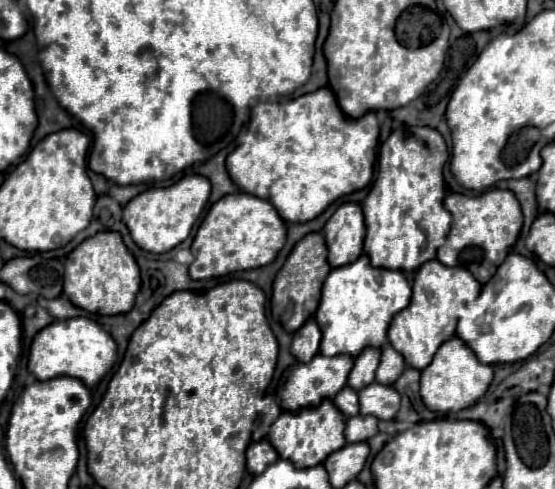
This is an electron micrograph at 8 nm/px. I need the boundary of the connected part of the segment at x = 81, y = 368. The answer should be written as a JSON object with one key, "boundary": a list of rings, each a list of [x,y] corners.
{"boundary":[[[86,316],[54,320],[46,328],[42,328],[30,346],[28,370],[36,376],[36,380],[56,378],[60,374],[68,374],[70,378],[80,378],[86,386],[98,384],[116,362],[116,342],[112,336],[94,320]]]}

